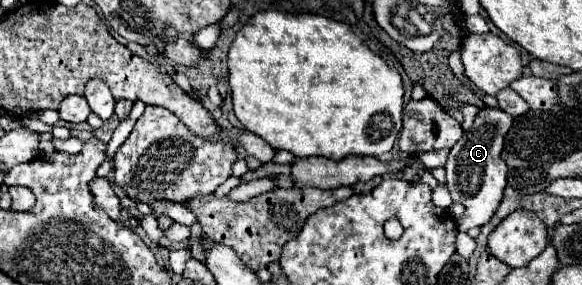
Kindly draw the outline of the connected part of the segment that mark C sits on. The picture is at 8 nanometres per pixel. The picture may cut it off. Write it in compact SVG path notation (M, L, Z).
M482 107L474 119L474 125L470 131L462 135L462 139L450 149L448 161L446 161L446 185L452 195L454 203L464 205L462 223L458 221L460 231L468 231L470 227L484 227L490 223L494 213L498 211L498 205L502 201L502 191L506 185L506 165L500 157L502 153L502 141L512 125L512 117L504 113L502 109L490 109Z

